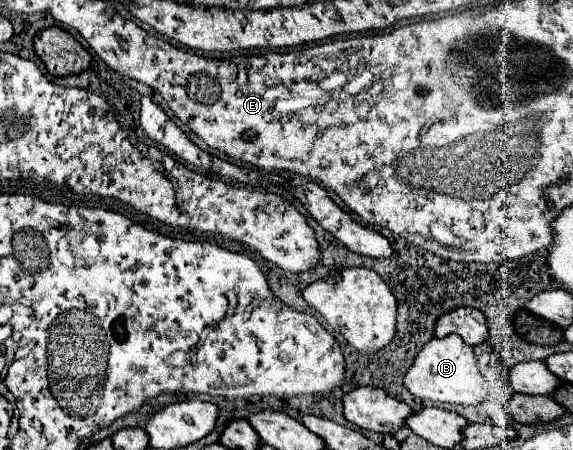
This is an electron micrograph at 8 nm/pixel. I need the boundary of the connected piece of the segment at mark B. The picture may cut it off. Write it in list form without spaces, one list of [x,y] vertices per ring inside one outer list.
[[[450,334],[446,338],[432,338],[428,344],[424,344],[404,376],[404,386],[410,390],[410,394],[414,394],[420,400],[468,406],[480,404],[488,392],[486,382],[478,372],[472,346],[464,344],[458,334]]]

